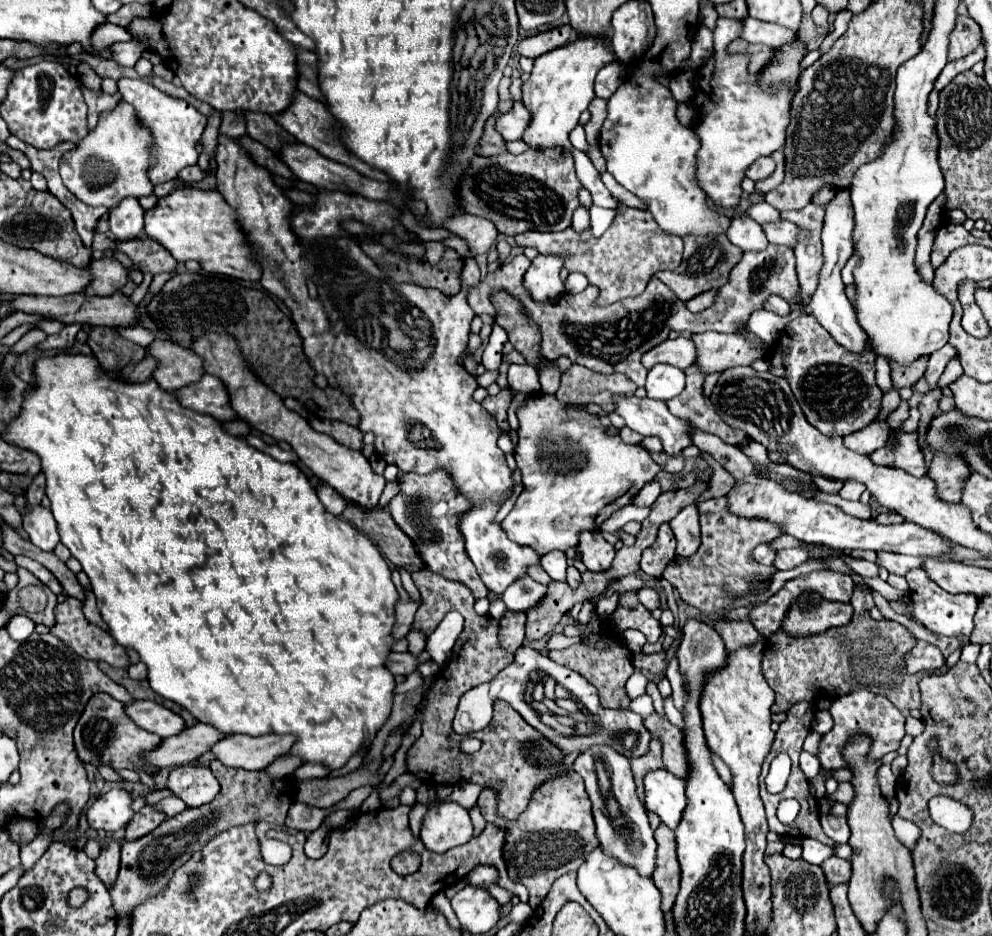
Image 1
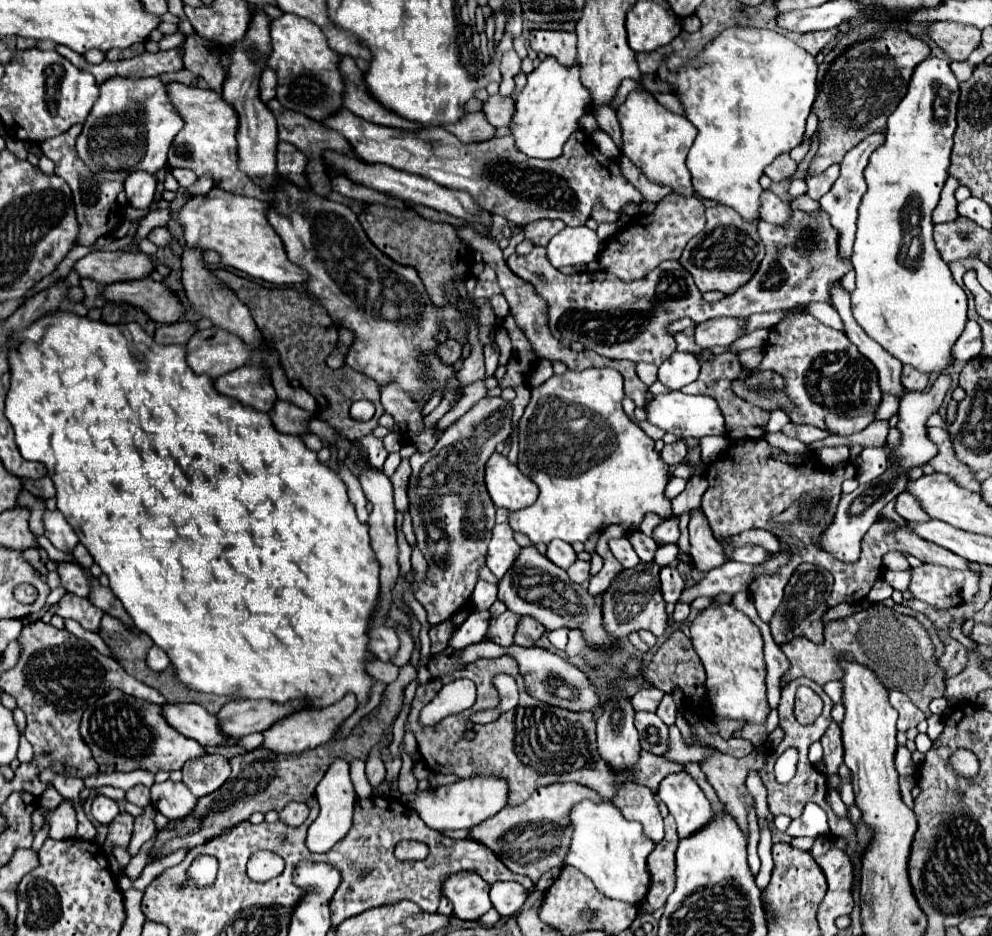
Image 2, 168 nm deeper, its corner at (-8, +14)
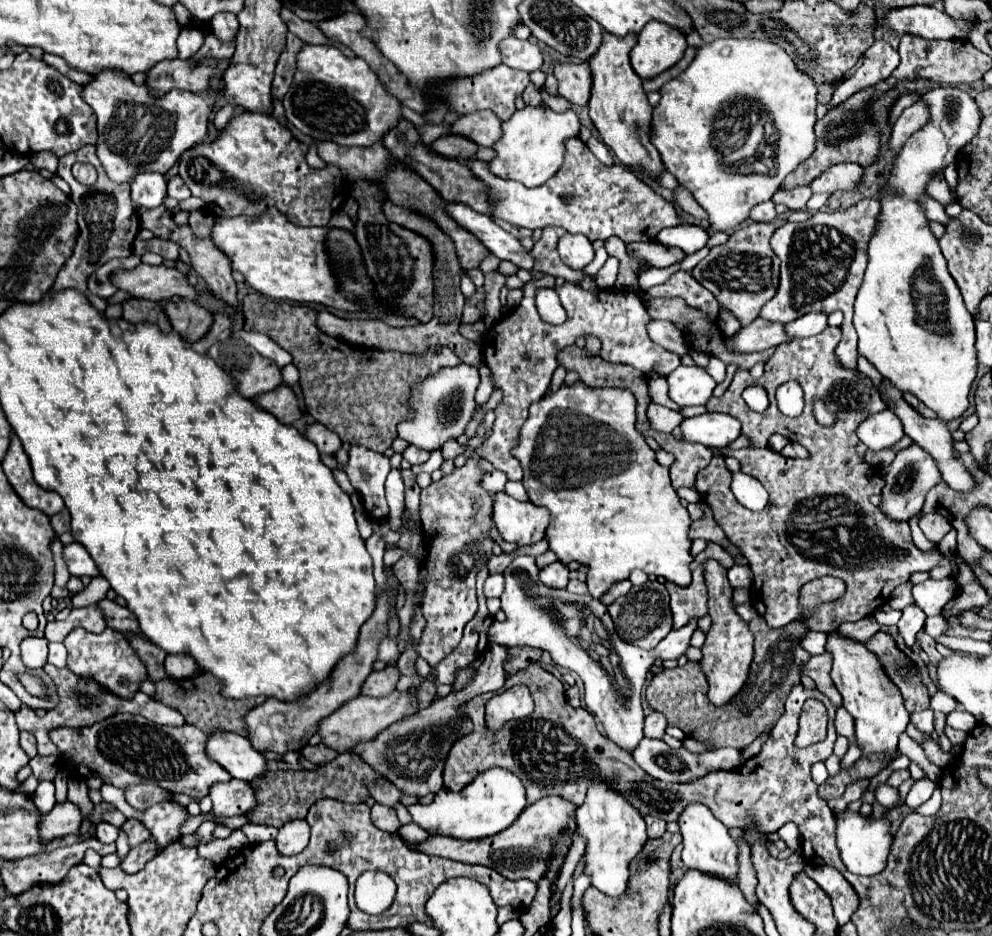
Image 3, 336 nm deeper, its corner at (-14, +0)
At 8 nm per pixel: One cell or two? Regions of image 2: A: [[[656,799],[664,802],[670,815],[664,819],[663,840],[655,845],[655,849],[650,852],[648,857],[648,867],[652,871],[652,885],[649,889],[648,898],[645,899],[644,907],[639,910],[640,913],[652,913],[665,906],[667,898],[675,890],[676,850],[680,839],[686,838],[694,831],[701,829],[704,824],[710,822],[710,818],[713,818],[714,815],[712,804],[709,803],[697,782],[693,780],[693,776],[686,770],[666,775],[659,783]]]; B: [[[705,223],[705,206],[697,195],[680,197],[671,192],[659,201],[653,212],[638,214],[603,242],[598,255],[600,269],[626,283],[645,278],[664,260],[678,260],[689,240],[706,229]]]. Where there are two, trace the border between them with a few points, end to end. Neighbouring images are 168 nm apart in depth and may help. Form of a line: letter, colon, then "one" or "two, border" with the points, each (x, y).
A: two, border (670, 815), (675, 822), (679, 839)
B: one

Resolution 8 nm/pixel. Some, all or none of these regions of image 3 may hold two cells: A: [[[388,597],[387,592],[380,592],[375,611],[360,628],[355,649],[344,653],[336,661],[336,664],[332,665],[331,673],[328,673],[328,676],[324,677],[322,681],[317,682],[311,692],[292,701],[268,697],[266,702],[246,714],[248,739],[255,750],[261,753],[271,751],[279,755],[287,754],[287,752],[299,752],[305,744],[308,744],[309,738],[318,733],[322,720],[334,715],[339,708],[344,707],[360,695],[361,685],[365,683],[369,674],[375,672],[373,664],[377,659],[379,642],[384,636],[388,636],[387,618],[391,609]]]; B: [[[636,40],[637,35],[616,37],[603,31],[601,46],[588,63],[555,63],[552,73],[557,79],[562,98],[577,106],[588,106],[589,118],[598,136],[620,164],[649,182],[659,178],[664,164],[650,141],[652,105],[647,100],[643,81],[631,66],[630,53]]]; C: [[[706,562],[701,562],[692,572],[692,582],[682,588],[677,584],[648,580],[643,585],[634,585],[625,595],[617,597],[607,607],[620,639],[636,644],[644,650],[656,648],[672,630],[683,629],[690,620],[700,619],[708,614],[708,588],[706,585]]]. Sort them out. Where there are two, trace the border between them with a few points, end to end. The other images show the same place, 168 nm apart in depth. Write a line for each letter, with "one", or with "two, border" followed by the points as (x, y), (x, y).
A: one
B: two, border (588, 62), (592, 80), (588, 105)
C: two, border (666, 585), (665, 587), (669, 594), (672, 628)

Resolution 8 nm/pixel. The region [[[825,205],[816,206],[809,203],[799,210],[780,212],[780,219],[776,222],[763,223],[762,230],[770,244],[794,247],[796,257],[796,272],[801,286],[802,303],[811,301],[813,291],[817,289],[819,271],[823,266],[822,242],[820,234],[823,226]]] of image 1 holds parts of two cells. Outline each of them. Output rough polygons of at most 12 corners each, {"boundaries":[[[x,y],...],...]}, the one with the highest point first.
{"boundaries":[[[825,205],[780,212],[800,228],[794,254],[803,304],[823,266]],[[779,219],[763,223],[770,244],[796,247],[800,228]]]}

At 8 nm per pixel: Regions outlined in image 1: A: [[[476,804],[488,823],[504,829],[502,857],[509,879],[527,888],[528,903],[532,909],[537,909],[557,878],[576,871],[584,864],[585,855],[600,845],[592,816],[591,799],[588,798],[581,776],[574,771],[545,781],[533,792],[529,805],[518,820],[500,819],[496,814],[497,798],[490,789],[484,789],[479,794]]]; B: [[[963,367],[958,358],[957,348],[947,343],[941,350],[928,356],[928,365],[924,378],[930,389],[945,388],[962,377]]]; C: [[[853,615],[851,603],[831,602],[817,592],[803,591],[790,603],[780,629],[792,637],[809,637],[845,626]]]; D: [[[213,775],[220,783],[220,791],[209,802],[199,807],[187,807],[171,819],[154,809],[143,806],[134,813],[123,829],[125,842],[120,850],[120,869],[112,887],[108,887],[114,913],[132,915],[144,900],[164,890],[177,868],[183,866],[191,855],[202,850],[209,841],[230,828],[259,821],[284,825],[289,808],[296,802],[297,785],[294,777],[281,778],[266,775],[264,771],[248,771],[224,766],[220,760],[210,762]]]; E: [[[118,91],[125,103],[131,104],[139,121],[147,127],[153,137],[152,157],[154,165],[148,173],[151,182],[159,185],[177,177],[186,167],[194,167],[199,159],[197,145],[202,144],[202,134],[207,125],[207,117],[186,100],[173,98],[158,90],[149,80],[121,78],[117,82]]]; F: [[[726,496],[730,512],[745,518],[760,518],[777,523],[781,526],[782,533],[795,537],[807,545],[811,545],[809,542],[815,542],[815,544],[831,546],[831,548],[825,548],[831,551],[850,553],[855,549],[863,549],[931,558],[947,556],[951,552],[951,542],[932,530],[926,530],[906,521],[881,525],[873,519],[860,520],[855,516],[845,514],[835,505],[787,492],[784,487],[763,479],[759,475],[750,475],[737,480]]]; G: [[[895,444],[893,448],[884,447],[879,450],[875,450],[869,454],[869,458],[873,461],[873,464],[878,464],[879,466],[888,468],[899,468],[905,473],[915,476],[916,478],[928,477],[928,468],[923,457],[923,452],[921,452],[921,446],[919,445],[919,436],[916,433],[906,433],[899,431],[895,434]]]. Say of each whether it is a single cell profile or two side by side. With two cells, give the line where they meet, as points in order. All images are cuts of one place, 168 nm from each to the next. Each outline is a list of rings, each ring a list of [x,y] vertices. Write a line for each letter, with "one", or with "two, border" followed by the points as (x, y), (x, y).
A: one
B: two, border (957, 357), (951, 359), (945, 366), (938, 377), (936, 383), (938, 386)
C: one
D: two, border (166, 819), (147, 834), (134, 840), (125, 841)
E: one
F: one
G: one

